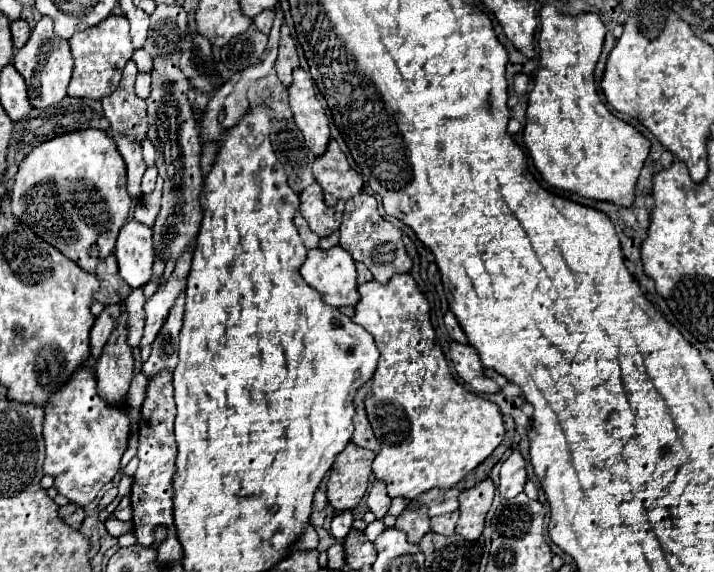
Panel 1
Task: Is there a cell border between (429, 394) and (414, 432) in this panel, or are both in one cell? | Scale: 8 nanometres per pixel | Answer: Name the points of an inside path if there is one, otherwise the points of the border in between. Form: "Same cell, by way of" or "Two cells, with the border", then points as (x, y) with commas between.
Same cell, by way of (437, 399), (419, 421)

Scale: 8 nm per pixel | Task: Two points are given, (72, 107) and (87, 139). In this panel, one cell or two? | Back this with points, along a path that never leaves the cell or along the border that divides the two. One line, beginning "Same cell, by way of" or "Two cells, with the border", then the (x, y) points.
Two cells, with the border (16, 175), (20, 162), (37, 145), (43, 144), (46, 140), (51, 140), (68, 132), (82, 131), (88, 128), (103, 130), (109, 133)

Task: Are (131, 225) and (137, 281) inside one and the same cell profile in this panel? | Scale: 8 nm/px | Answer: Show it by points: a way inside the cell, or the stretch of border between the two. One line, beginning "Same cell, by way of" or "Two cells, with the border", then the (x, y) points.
Same cell, by way of (121, 255)

